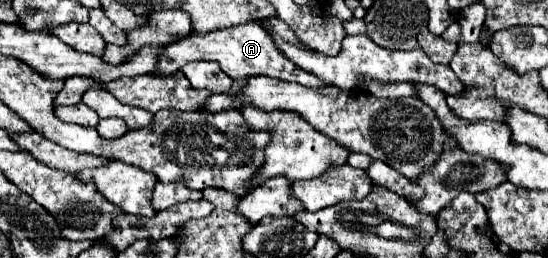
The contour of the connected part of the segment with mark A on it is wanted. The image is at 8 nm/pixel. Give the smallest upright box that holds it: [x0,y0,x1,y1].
[152,21,326,87]

